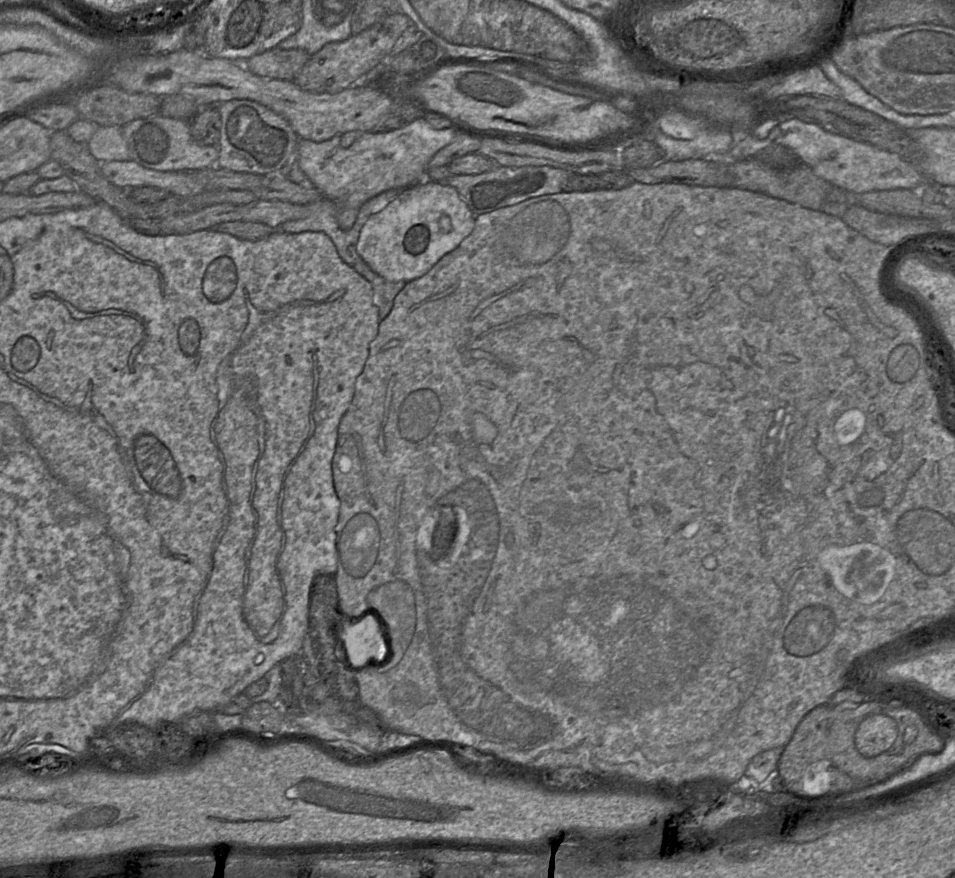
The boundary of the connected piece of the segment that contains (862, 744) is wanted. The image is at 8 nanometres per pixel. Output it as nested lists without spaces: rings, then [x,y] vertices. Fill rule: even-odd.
[[[874,714],[861,721],[855,733],[857,751],[865,758],[876,757],[894,744],[898,726],[894,719]]]

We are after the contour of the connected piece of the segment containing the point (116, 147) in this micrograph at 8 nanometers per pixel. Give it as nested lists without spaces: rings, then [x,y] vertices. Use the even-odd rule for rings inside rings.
[[[99,126],[86,146],[100,163],[131,160],[122,127]]]

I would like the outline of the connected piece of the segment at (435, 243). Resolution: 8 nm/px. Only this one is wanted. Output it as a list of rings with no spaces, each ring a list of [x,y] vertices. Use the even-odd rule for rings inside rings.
[[[426,181],[408,188],[401,189],[400,194],[390,202],[383,210],[372,214],[363,225],[357,244],[356,251],[368,266],[378,275],[390,282],[409,282],[426,274],[444,255],[456,249],[459,244],[473,231],[475,226],[475,215],[469,209],[466,202],[460,197],[455,188],[445,182]]]

